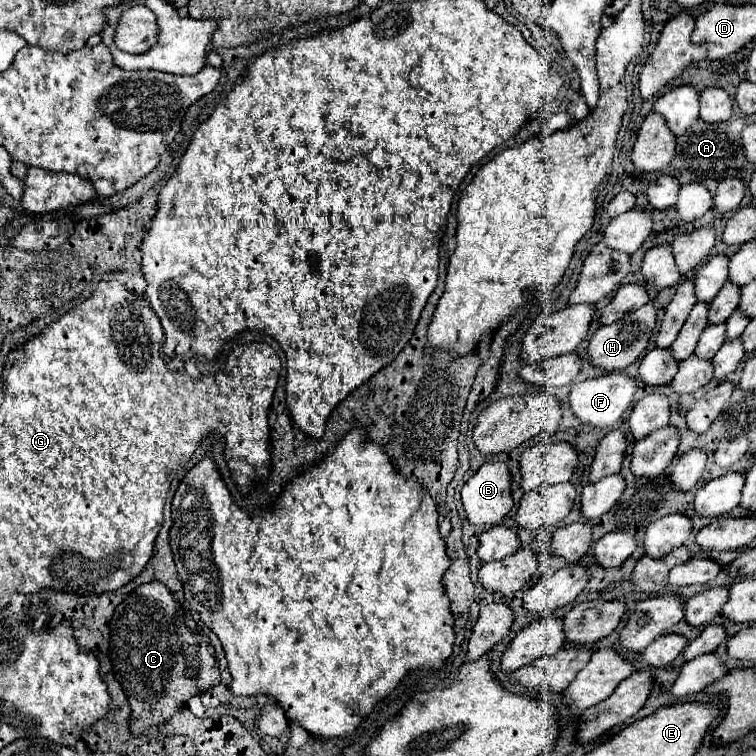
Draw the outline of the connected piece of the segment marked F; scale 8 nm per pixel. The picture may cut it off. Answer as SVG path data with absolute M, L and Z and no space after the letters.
M614 371L614 373L606 373L602 377L588 379L588 381L574 385L570 391L568 403L570 403L572 413L580 419L580 423L588 423L592 427L602 429L602 427L614 427L614 423L622 419L624 411L628 411L634 399L634 393L636 393L636 381L628 377L626 373Z

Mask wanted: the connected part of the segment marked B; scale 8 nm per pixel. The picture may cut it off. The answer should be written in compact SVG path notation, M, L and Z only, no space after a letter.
M502 461L484 463L462 487L462 505L470 525L494 527L512 509L510 473Z

